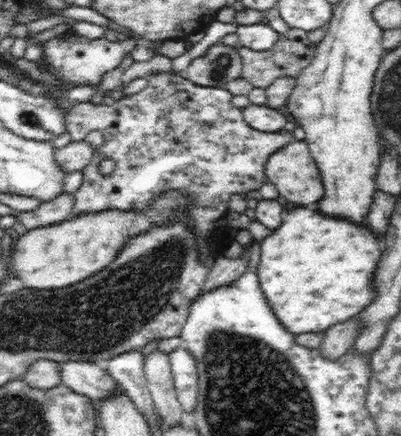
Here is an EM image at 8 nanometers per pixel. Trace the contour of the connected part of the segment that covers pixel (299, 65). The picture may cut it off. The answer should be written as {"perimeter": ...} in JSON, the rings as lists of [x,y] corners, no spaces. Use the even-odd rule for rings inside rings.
{"perimeter":[[[290,28],[286,33],[279,34],[276,43],[267,50],[253,50],[237,44],[238,56],[242,58],[241,77],[247,79],[254,87],[266,89],[275,79],[282,76],[298,77],[303,69],[310,63],[316,53],[317,44],[309,40],[308,32],[303,29]]]}

